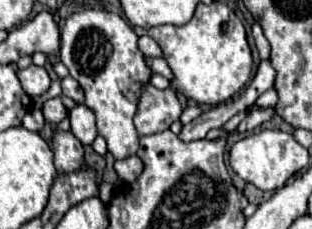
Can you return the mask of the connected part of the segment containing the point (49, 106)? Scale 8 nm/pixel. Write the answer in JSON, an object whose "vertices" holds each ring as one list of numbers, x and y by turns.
{"vertices":[[51,98,43,104,43,116,47,122,59,124,63,118,67,118,67,108,63,106,61,98]]}

